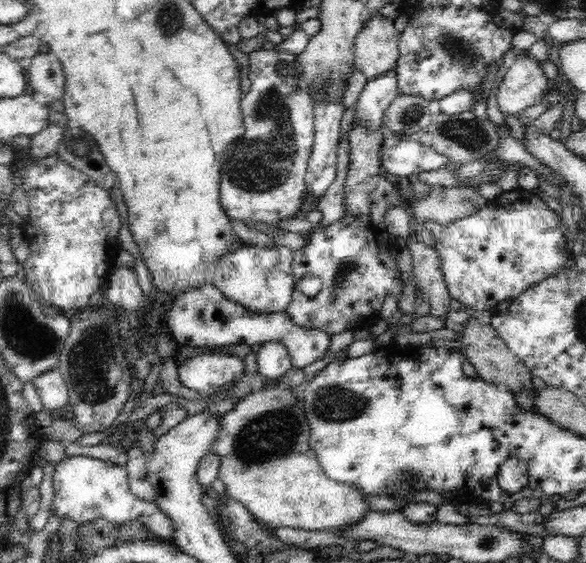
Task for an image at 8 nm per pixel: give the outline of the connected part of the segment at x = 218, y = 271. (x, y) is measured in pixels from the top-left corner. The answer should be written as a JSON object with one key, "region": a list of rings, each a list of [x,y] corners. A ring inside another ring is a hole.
{"region":[[[285,247],[268,250],[240,250],[227,254],[212,272],[211,283],[228,299],[257,313],[285,312],[294,292],[294,252]]]}

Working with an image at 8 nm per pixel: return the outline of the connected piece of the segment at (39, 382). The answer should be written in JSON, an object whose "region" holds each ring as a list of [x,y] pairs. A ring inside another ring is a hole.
{"region":[[[57,367],[48,370],[46,374],[32,380],[37,393],[42,400],[44,409],[55,410],[68,408],[68,387],[62,373]]]}

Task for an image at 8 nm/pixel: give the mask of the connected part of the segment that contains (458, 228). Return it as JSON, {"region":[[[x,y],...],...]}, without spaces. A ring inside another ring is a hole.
{"region":[[[519,188],[503,192],[488,206],[445,225],[443,234],[435,242],[435,250],[442,268],[442,279],[455,304],[478,312],[492,311],[502,300],[515,299],[528,288],[558,273],[569,254],[566,225],[560,215],[561,211],[555,205],[549,205],[536,191]]]}

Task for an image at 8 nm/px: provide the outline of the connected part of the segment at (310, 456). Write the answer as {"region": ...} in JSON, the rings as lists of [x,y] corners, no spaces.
{"region":[[[276,384],[274,387],[262,386],[260,391],[255,392],[246,396],[244,399],[240,399],[239,402],[234,405],[233,409],[228,411],[221,418],[221,425],[218,434],[216,435],[215,441],[211,444],[211,452],[215,456],[218,456],[219,462],[219,473],[218,478],[225,484],[225,494],[229,496],[231,500],[237,500],[238,503],[242,503],[247,508],[247,511],[255,518],[256,521],[260,522],[265,527],[271,530],[284,527],[284,528],[296,528],[313,531],[316,529],[332,531],[334,528],[346,528],[348,525],[355,523],[360,520],[366,512],[370,511],[369,506],[366,504],[365,495],[360,492],[359,488],[356,488],[351,484],[344,484],[330,480],[326,473],[322,470],[322,465],[315,458],[314,451],[310,452],[309,438],[310,438],[310,426],[307,424],[305,419],[305,412],[302,410],[302,400],[300,398],[299,391],[296,390],[296,394],[293,394],[291,388],[282,384]]]}

